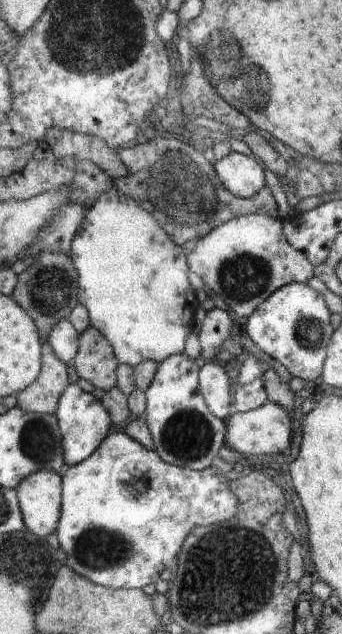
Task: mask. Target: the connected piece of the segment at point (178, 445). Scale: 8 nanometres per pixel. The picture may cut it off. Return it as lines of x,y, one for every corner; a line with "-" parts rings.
184,352
169,356
159,363
150,386
145,390
147,407
143,415
152,433
153,449
168,464
191,468
193,471
208,468
224,444
224,422
208,408
203,393
198,390
198,370
200,366
196,359
189,357

